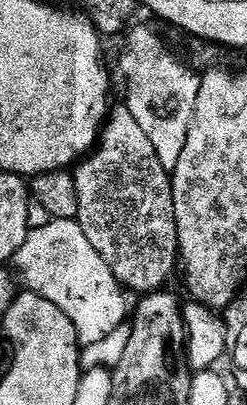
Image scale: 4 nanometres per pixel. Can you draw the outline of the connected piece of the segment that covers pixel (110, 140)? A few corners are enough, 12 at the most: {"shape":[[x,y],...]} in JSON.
{"shape":[[114,106],[77,224],[130,292],[179,267],[171,172]]}

